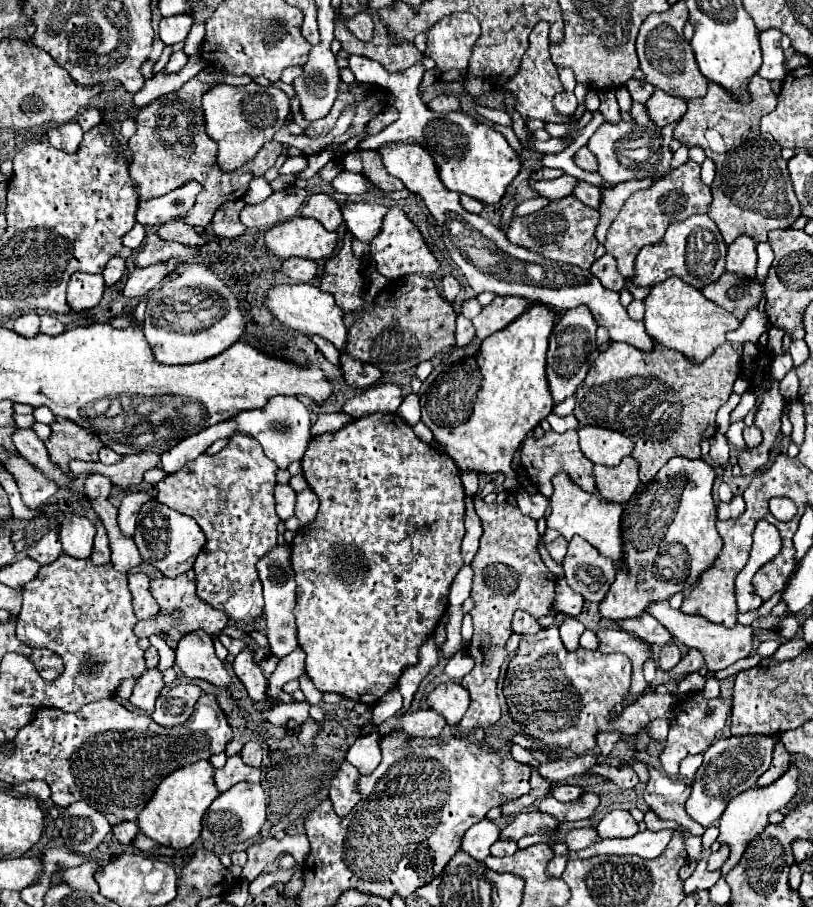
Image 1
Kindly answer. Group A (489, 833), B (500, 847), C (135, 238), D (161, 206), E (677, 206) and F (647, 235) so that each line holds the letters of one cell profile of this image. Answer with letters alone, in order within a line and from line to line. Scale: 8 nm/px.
A
B
C
D
E F

